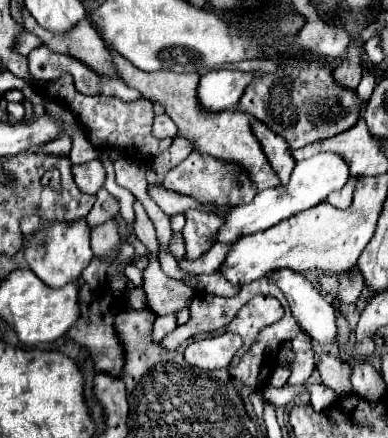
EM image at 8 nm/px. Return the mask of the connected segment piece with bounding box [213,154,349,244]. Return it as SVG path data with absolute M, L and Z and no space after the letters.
M317 154L313 158L301 160L301 162L297 162L297 166L291 174L289 186L285 186L285 188L283 186L267 188L261 194L257 194L251 204L245 204L245 206L239 206L239 208L233 208L231 212L227 212L225 218L223 218L221 228L215 232L213 242L229 244L229 242L241 238L243 234L253 234L253 232L259 232L259 230L267 230L269 226L275 226L277 222L281 222L285 218L291 218L301 210L317 206L331 192L341 190L347 180L349 180L349 168L347 168L345 160L337 154Z

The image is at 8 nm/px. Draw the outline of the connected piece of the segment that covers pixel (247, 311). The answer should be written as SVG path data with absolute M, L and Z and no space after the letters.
M255 296L237 313L237 318L225 327L225 330L237 332L243 336L244 344L230 365L239 364L241 356L253 346L257 332L265 326L271 326L283 318L283 306L273 296Z

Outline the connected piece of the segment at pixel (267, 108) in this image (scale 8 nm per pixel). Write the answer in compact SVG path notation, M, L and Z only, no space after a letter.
M285 56L279 62L275 74L263 70L257 70L253 74L255 78L243 92L237 110L251 114L269 126L275 134L281 134L291 150L341 134L341 130L349 130L359 120L361 106L357 90L339 86L333 78L333 66L329 62L319 64L319 60L295 60L291 56Z

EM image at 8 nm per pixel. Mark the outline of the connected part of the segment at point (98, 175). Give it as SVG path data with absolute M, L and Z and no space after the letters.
M91 160L87 164L73 166L75 184L85 194L97 194L99 188L103 188L103 184L105 184L105 176L107 176L105 168L99 160Z

